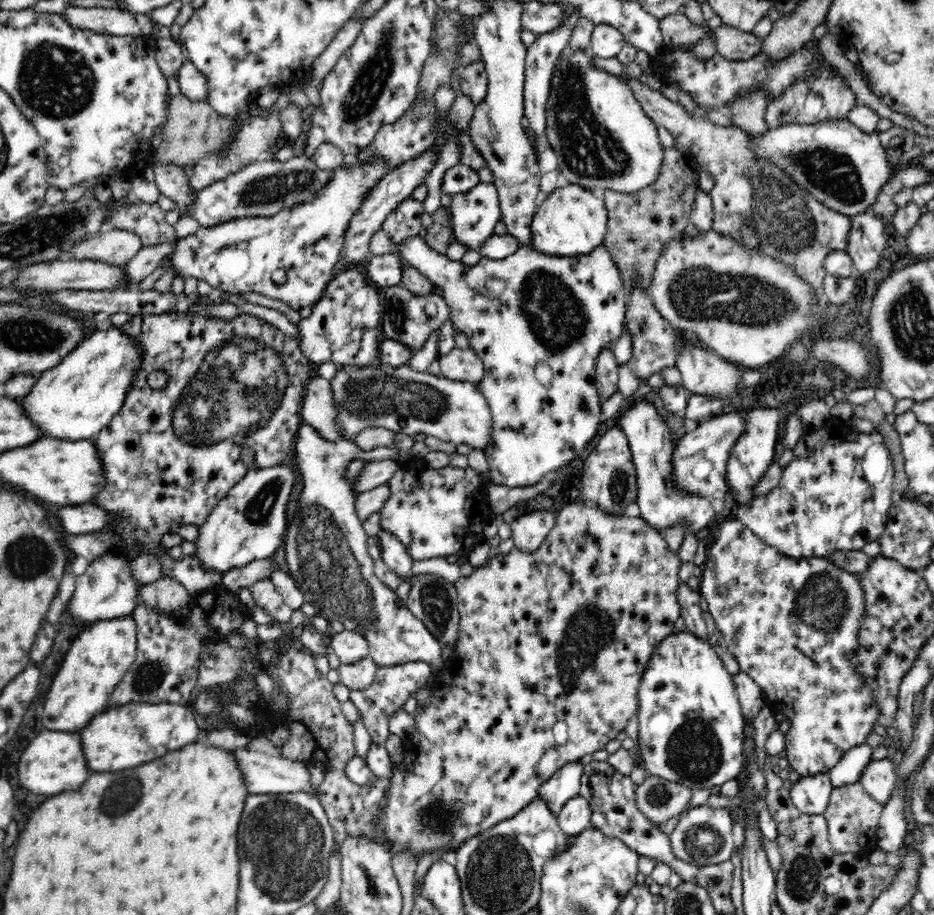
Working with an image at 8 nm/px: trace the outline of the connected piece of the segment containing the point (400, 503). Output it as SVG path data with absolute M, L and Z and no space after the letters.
M450 464L422 474L396 470L387 486L388 499L378 512L381 528L395 534L414 560L465 555L470 545L484 540L482 529L493 517L487 505L488 484L470 467L459 469Z

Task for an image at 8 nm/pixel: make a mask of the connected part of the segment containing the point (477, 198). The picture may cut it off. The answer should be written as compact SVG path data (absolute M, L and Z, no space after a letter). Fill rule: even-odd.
M480 183L451 197L448 211L454 240L477 250L486 238L494 234L496 222L502 219L496 188L490 183Z

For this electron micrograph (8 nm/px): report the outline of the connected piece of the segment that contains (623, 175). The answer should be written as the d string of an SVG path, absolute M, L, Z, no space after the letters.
M571 48L570 54L560 54L554 63L555 68L552 81L550 82L550 94L548 94L548 102L546 102L546 137L548 138L549 146L558 158L558 171L562 173L562 176L564 176L570 183L578 183L585 189L596 192L608 189L616 190L618 192L634 193L646 188L649 184L652 184L652 182L658 178L658 174L660 174L660 166L662 166L663 160L663 147L658 138L655 122L646 114L642 105L637 101L637 98L633 93L634 91L630 89L627 80L612 76L612 74L609 74L605 70L598 69L591 64L591 58L585 53L585 49L572 50Z

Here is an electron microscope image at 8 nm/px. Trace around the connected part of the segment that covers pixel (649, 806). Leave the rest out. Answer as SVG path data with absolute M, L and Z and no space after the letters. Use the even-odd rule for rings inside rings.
M647 775L635 786L636 807L654 825L659 826L680 816L690 807L693 789L670 782L658 775Z

